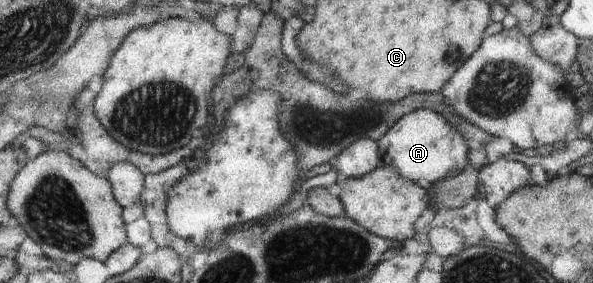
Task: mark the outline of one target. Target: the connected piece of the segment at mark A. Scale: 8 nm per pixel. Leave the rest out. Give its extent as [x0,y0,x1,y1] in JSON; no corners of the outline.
[375,109,467,188]

